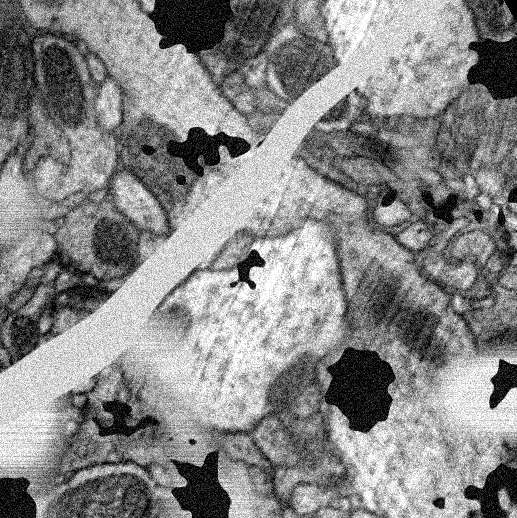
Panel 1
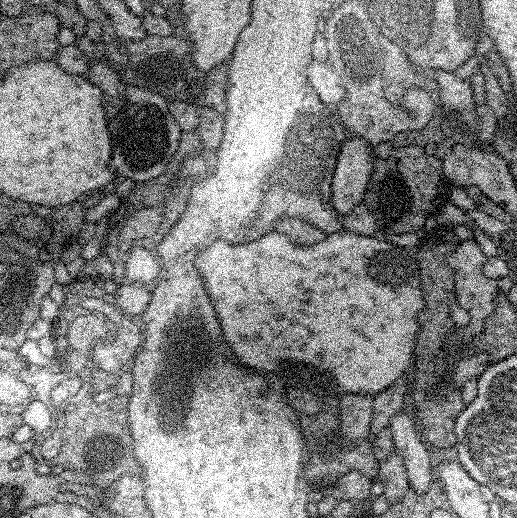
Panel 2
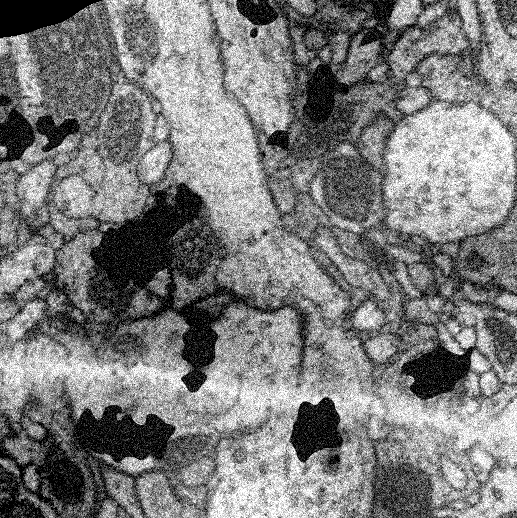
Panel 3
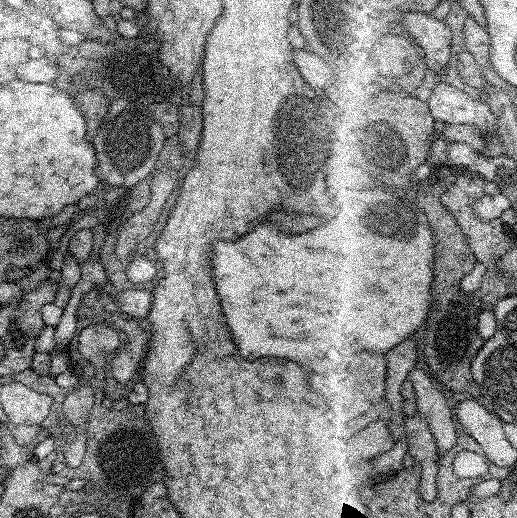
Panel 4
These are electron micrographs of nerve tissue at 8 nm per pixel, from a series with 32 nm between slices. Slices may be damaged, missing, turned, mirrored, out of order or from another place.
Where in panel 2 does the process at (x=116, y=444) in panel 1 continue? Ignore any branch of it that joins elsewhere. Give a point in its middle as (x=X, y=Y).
(x=505, y=332)

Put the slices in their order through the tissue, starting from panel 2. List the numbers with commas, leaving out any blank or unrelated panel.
2, 1, 3, 4

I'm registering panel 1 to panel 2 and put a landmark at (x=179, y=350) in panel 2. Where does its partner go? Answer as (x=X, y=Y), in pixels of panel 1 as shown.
(x=393, y=296)

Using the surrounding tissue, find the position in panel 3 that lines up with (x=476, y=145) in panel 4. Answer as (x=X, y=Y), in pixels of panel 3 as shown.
(x=20, y=303)

